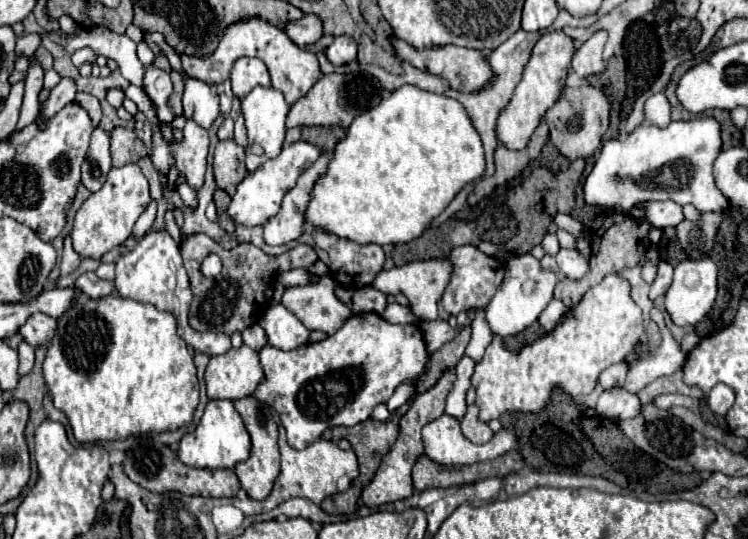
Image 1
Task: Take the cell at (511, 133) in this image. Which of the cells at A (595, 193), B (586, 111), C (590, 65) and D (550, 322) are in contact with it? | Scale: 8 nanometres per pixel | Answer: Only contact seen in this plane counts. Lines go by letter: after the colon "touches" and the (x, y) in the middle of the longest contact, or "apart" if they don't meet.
A: apart
B: touches (555, 102)
C: touches (572, 58)
D: apart

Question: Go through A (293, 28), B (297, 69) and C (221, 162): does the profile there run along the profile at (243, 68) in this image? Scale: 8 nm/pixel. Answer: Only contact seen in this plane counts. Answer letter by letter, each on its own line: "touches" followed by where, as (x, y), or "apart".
A: apart
B: touches (255, 57)
C: apart

